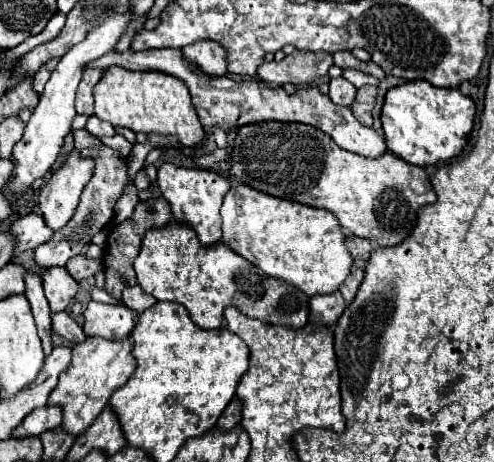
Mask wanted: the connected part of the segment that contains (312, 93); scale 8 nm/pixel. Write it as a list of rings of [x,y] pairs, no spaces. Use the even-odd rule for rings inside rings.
[[[113,49],[111,53],[105,53],[103,57],[99,57],[97,61],[93,61],[87,67],[107,69],[113,65],[119,65],[119,67],[125,67],[131,71],[163,71],[163,73],[183,79],[191,91],[193,105],[199,113],[203,127],[219,127],[227,133],[227,131],[231,131],[231,127],[239,129],[243,125],[261,123],[261,121],[285,121],[285,123],[295,121],[295,123],[305,123],[305,125],[313,125],[313,127],[321,129],[341,149],[369,157],[369,159],[377,159],[389,151],[385,145],[385,139],[381,135],[377,135],[373,127],[361,125],[353,117],[350,107],[335,105],[329,99],[329,95],[323,95],[317,87],[299,89],[295,95],[287,95],[281,87],[269,87],[263,81],[233,81],[229,77],[209,79],[197,67],[183,61],[179,49],[147,49],[143,53],[135,53],[133,49],[119,53]]]

